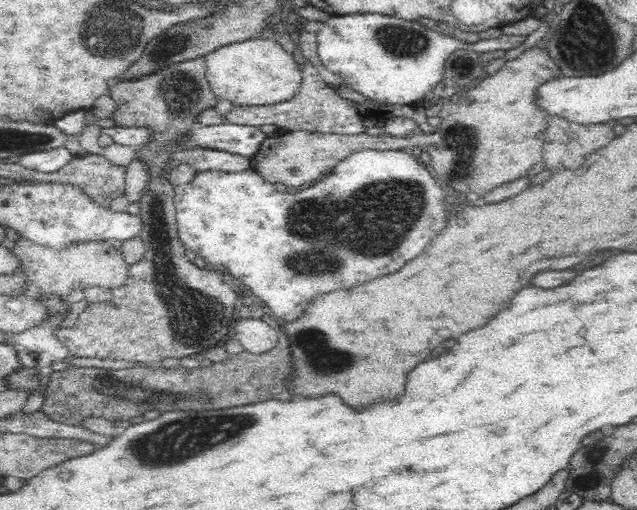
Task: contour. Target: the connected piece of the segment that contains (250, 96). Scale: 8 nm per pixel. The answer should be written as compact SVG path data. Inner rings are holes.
M262 35L259 39L229 44L205 56L206 78L217 100L229 100L234 106L267 106L293 98L303 84L303 65L299 66L291 54L279 45L277 38Z

